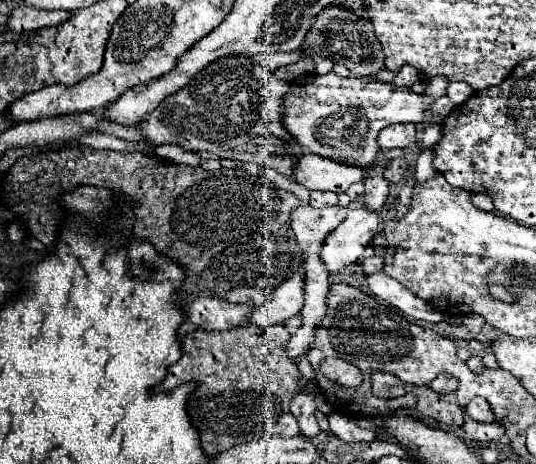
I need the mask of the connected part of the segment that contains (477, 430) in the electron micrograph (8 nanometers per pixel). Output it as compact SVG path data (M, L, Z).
M464 413L464 433L468 439L476 441L476 443L486 443L486 441L494 441L500 439L504 435L504 427L498 423L476 423L472 421L466 413Z

